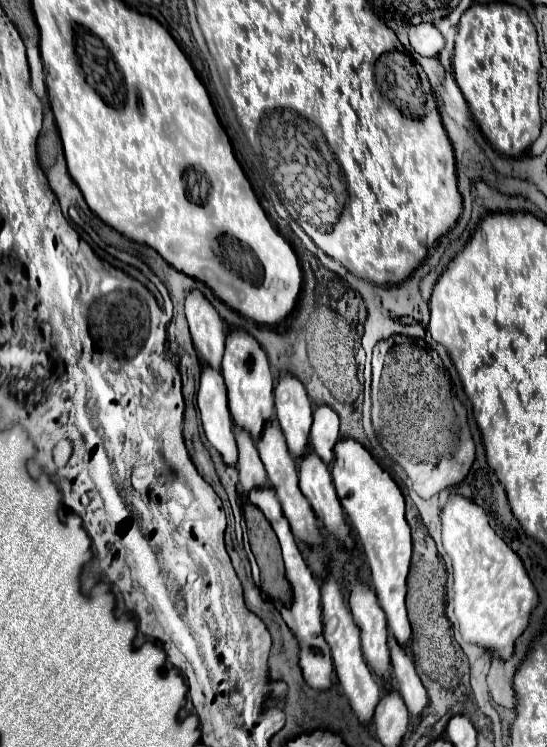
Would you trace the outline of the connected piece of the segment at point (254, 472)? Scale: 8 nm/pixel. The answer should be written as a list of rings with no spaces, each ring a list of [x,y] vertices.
[[[235,427],[235,439],[237,439],[237,447],[239,447],[239,461],[237,461],[237,471],[239,471],[239,485],[245,493],[253,491],[253,489],[263,489],[267,487],[267,475],[265,475],[265,467],[259,459],[255,441],[249,437],[249,433],[245,433],[243,429]]]

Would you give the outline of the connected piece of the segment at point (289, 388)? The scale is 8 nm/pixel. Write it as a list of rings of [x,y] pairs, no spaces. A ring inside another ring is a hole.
[[[289,373],[275,385],[275,415],[291,455],[303,457],[309,449],[313,407],[303,383]]]

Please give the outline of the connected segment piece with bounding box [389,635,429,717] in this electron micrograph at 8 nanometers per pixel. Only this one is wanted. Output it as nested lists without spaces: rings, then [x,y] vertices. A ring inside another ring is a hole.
[[[389,635],[389,651],[391,651],[393,675],[397,679],[395,687],[401,693],[409,715],[419,717],[423,713],[423,709],[429,705],[429,699],[427,699],[427,691],[425,691],[421,679],[417,677],[413,657],[391,635]]]

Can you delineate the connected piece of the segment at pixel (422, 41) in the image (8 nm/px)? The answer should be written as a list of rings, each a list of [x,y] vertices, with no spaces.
[[[419,23],[409,27],[409,43],[415,53],[423,57],[437,57],[445,47],[445,39],[433,23]]]

